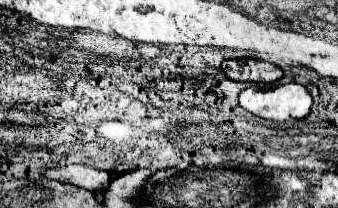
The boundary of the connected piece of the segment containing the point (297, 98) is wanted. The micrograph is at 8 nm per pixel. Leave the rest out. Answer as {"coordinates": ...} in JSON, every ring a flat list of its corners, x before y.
{"coordinates":[[299,83,269,85,269,87,247,87,239,93,239,105,253,115,271,121,303,119,311,111,311,95,307,87]]}

